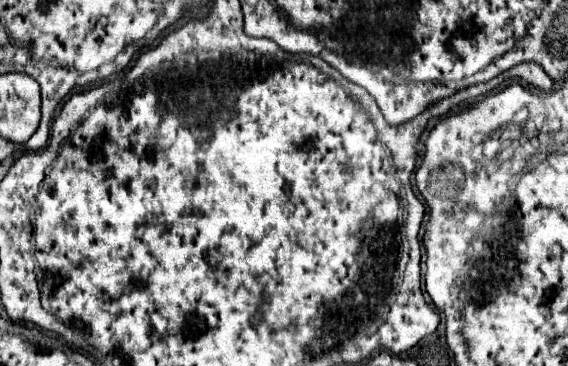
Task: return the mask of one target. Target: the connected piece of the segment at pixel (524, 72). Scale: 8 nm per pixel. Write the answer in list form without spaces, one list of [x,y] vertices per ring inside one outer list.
[[[520,64],[520,66],[514,66],[508,74],[514,76],[514,78],[518,78],[518,80],[522,80],[526,86],[534,86],[534,88],[540,88],[544,92],[552,90],[550,76],[538,64]]]

